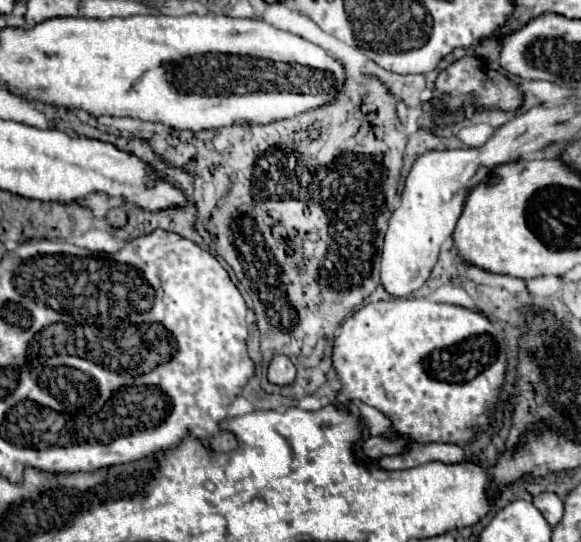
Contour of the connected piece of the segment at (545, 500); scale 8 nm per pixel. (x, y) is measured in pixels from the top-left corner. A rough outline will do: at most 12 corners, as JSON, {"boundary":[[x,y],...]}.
{"boundary":[[540,494],[534,506],[548,524],[562,520],[564,502],[556,494]]}

